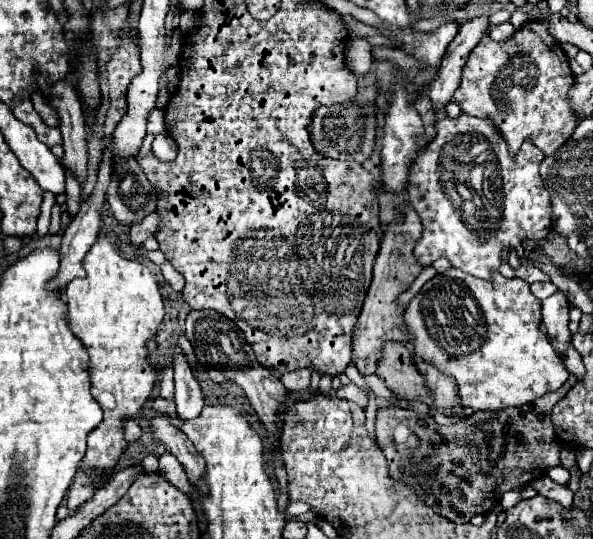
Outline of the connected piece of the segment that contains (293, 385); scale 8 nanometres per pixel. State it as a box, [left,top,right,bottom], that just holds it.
[286,369,310,391]

